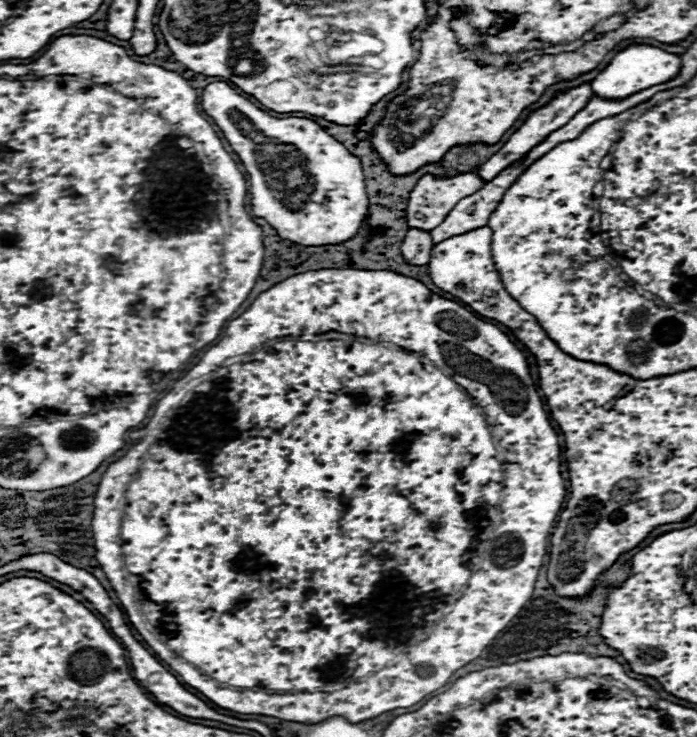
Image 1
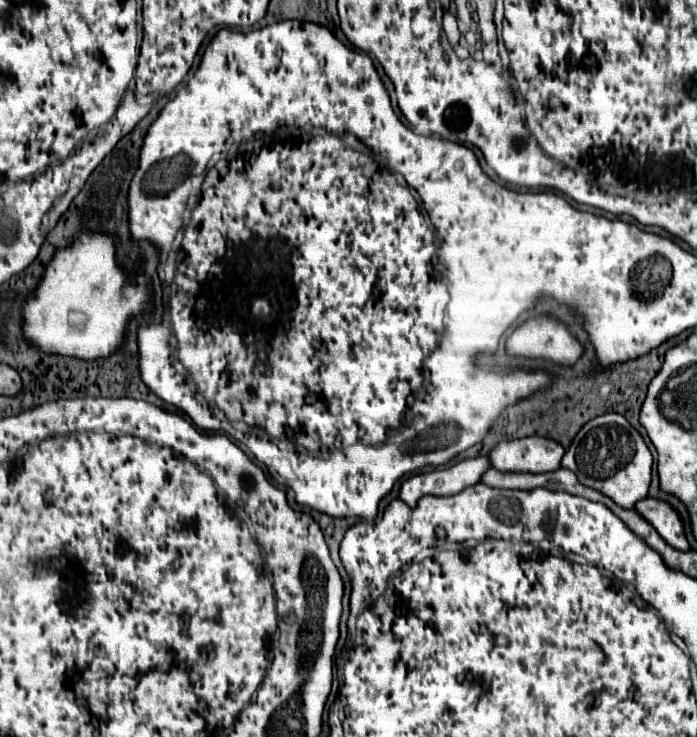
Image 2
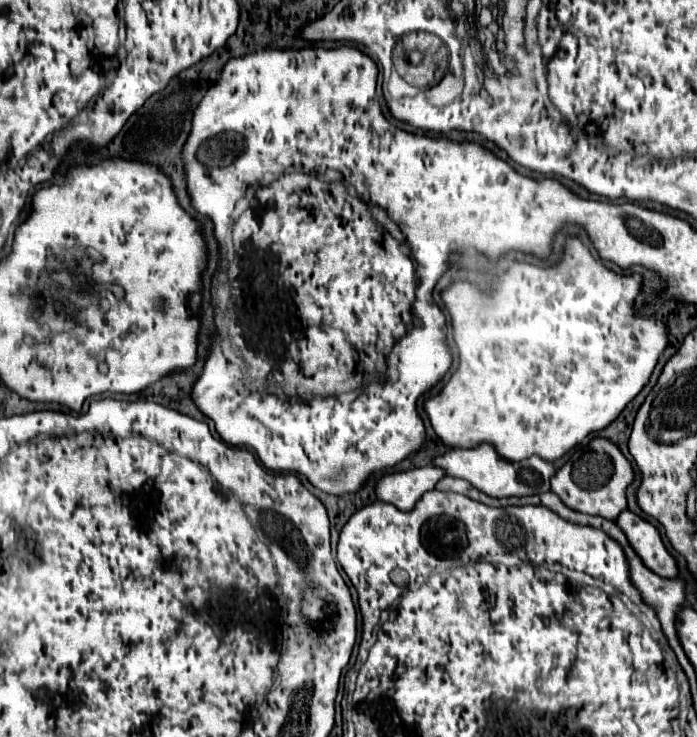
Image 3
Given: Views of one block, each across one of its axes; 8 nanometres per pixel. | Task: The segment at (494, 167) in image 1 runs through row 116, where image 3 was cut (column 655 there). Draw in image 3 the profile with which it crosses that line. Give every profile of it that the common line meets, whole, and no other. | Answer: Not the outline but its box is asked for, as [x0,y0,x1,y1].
[616,510,678,576]

